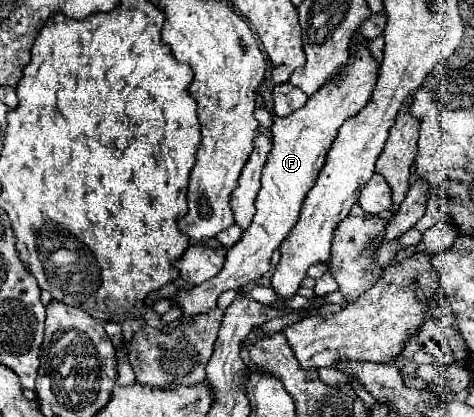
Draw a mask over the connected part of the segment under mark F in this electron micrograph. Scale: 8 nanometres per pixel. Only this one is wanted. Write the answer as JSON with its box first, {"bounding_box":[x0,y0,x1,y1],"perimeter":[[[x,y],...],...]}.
{"bounding_box":[173,36,379,326],"perimeter":[[[353,36],[351,42],[351,56],[345,66],[345,72],[339,82],[329,82],[321,86],[313,96],[309,96],[307,104],[297,112],[289,114],[287,118],[273,118],[273,150],[269,152],[267,164],[261,176],[261,190],[255,200],[255,216],[249,228],[243,232],[241,240],[227,250],[227,262],[223,270],[195,288],[177,288],[173,296],[173,306],[181,310],[181,326],[191,324],[197,314],[205,314],[217,308],[217,298],[227,290],[239,290],[247,284],[259,280],[271,268],[271,254],[281,246],[287,234],[299,220],[301,204],[307,192],[313,188],[313,180],[317,180],[317,170],[325,164],[325,156],[345,120],[355,116],[371,98],[375,88],[379,64],[371,58],[367,44],[357,42]]]}

